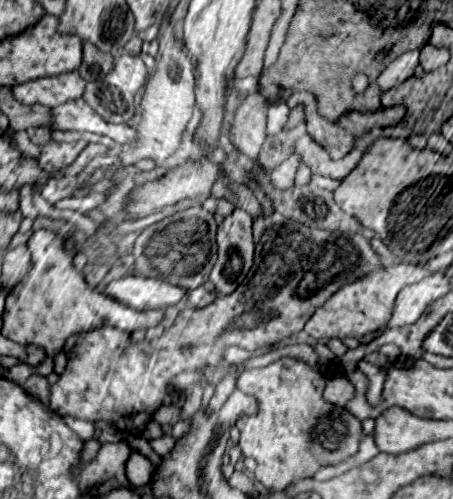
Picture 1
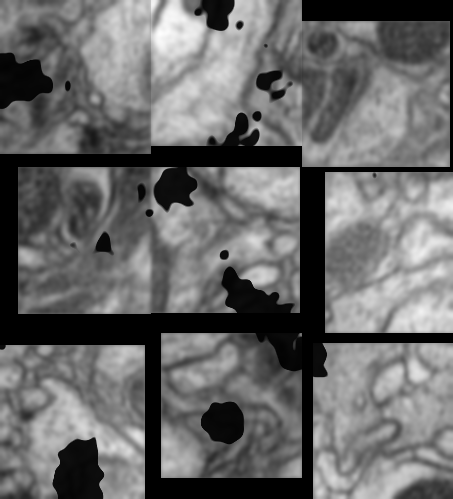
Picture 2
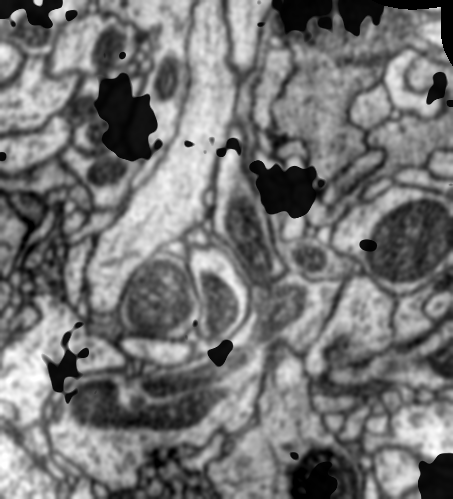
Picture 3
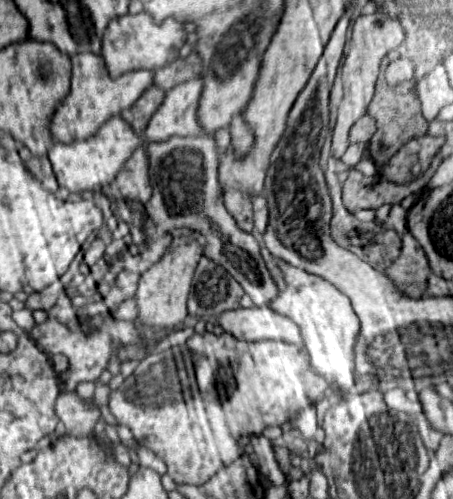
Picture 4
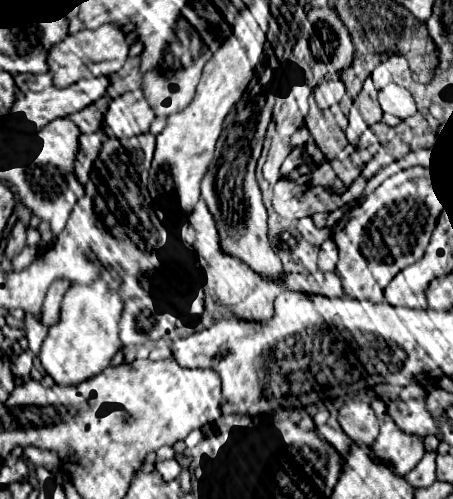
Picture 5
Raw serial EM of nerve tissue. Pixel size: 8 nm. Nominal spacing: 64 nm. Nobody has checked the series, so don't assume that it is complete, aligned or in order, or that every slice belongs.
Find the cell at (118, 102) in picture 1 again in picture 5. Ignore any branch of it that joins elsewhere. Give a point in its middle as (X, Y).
(127, 118)

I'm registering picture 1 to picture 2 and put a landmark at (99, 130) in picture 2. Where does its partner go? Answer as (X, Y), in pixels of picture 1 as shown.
(256, 496)

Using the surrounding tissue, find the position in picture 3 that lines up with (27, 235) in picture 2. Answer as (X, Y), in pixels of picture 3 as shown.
(167, 332)

